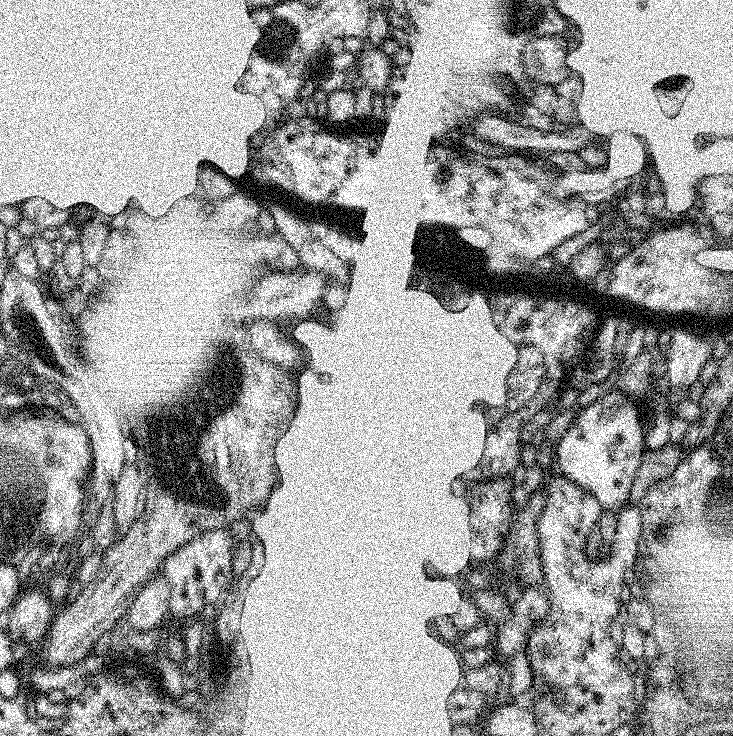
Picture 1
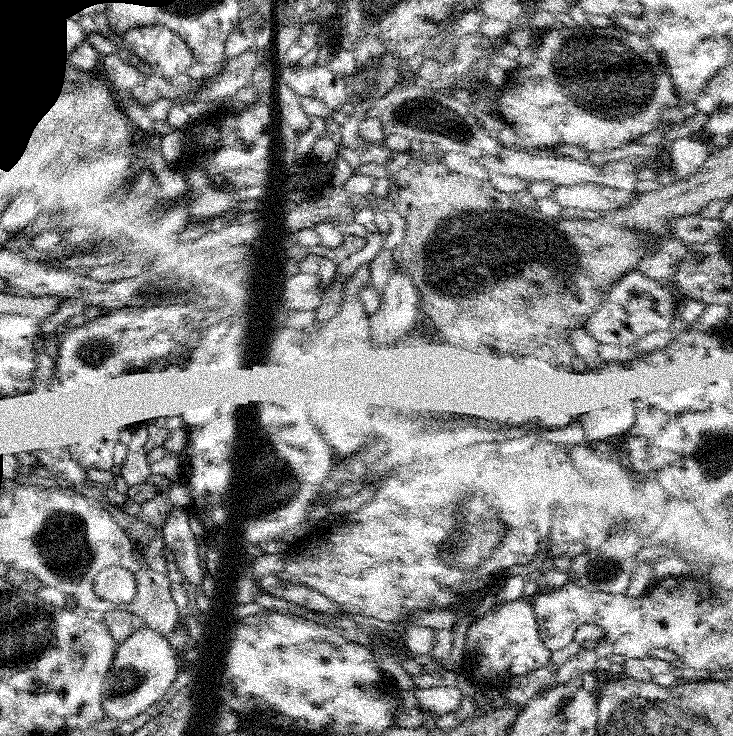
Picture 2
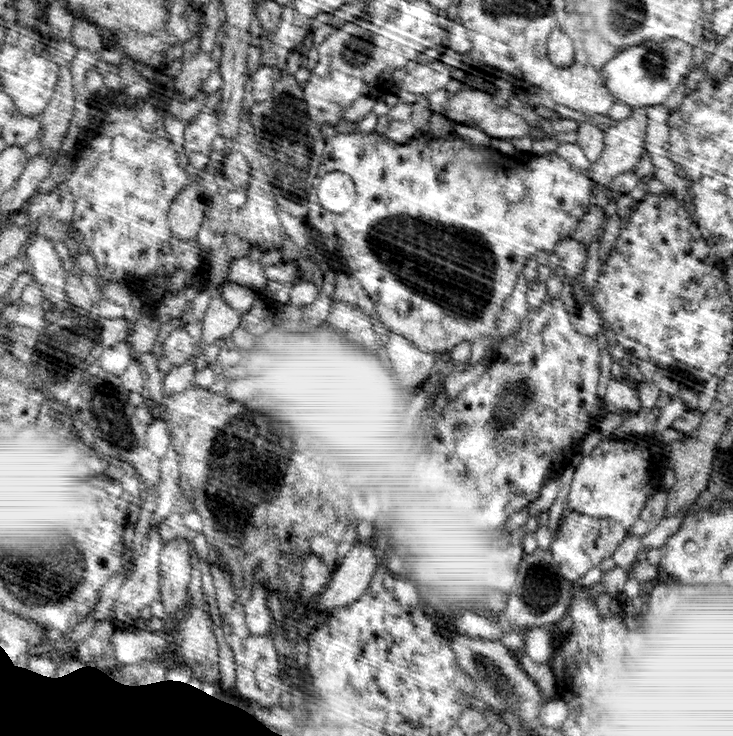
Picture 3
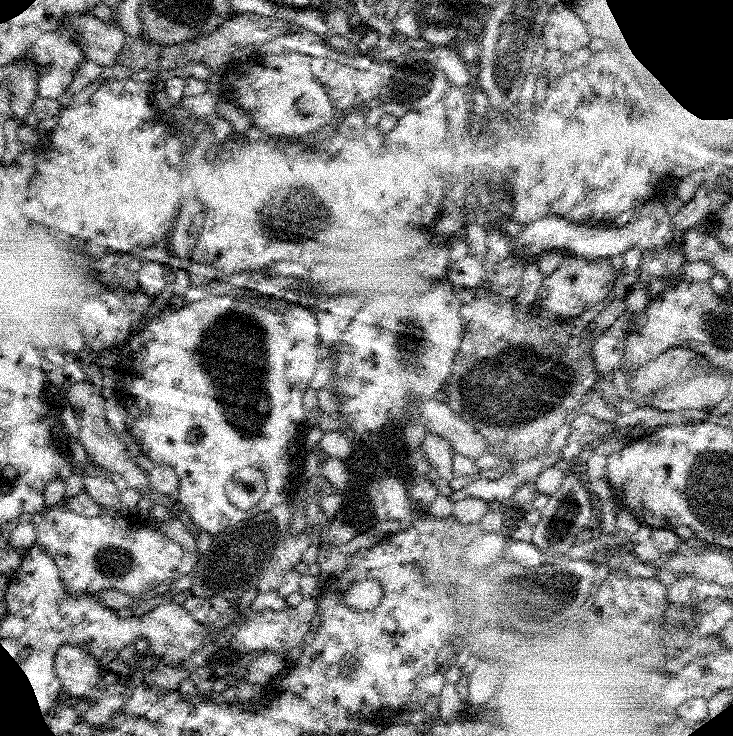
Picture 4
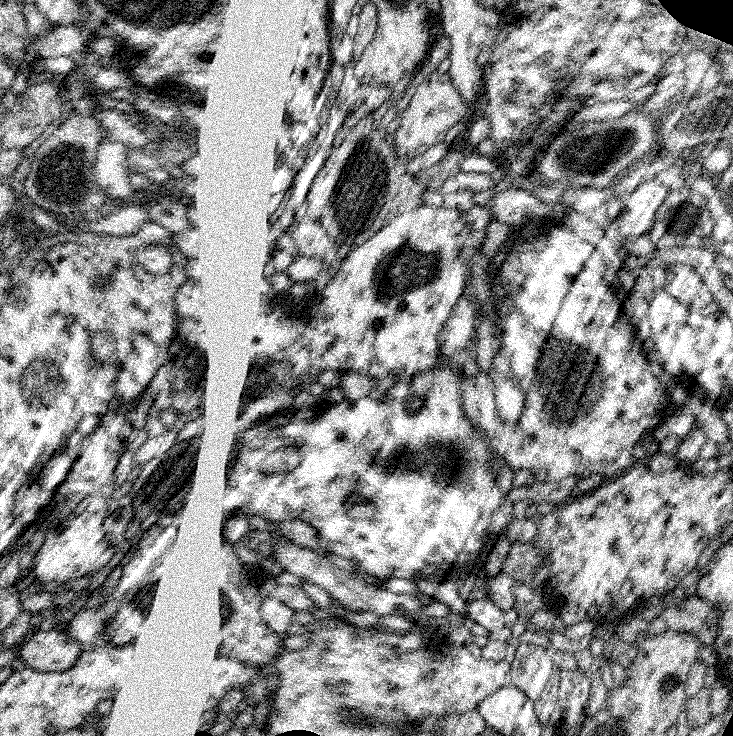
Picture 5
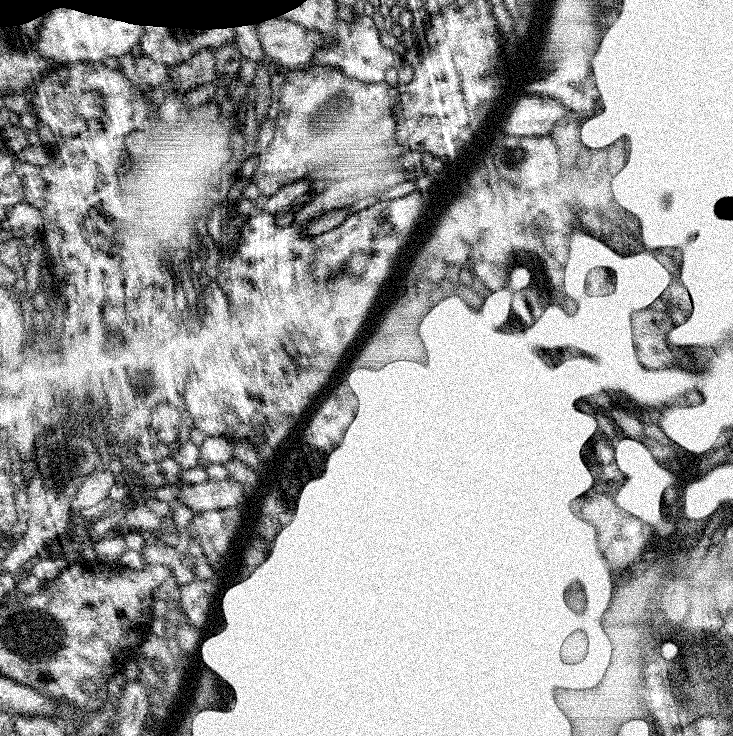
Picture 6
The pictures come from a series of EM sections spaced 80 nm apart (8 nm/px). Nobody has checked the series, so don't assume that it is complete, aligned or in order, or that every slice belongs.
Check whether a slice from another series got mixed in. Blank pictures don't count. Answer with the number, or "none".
none

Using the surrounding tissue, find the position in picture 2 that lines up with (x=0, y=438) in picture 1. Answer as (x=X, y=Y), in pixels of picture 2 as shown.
(x=544, y=66)

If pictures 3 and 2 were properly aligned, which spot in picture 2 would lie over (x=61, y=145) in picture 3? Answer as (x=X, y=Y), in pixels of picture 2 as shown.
(x=228, y=91)

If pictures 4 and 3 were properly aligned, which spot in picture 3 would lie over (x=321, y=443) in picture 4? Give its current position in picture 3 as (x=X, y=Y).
(x=325, y=281)

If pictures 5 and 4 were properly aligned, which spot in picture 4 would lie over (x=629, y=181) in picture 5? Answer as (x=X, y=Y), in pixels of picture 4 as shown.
(x=459, y=125)

